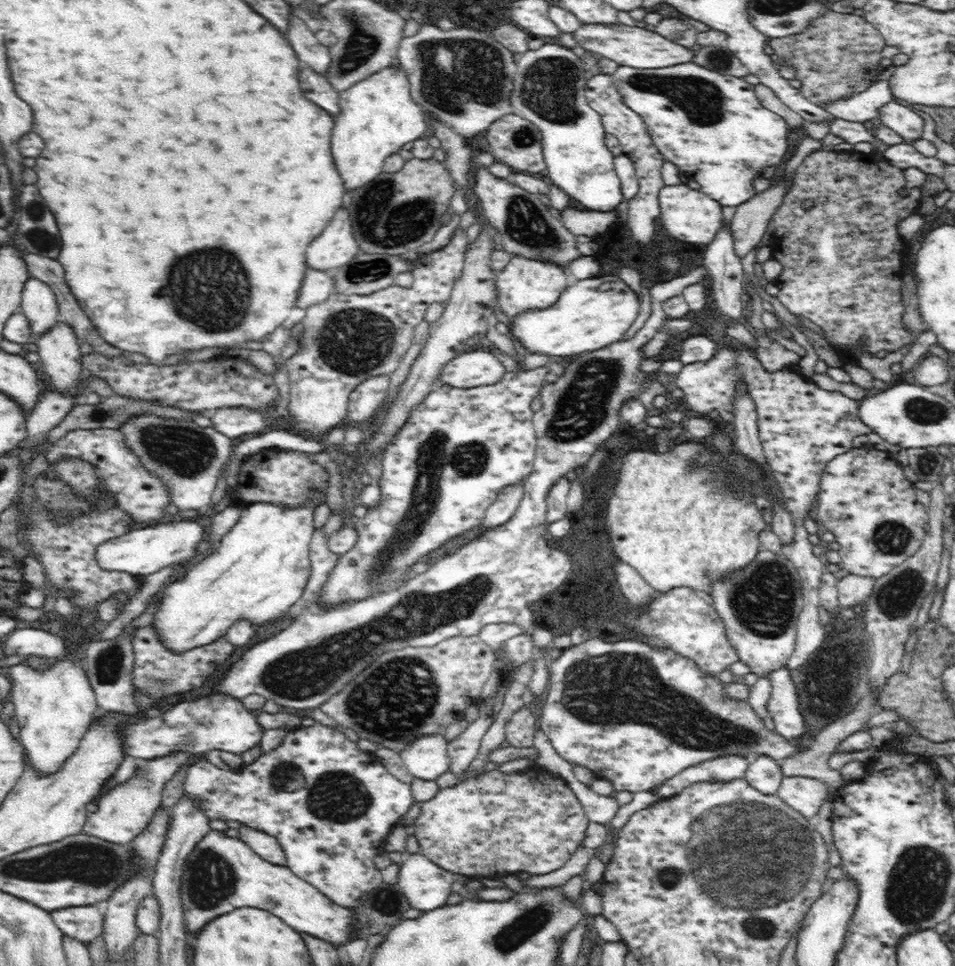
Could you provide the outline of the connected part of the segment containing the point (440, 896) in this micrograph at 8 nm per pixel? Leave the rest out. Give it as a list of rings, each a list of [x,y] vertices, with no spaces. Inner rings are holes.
[[[419,852],[405,856],[400,866],[397,885],[411,908],[423,913],[447,905],[454,874]]]

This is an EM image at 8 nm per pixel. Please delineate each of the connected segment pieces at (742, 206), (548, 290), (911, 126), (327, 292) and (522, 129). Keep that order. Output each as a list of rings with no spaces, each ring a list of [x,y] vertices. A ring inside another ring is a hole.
[[[783,178],[765,190],[755,192],[736,206],[730,224],[734,248],[740,258],[752,252],[760,242],[768,228],[768,222],[778,210],[778,206],[782,206],[790,186],[792,186],[791,178],[789,181]]]
[[[522,257],[511,258],[508,265],[496,272],[498,307],[510,319],[511,324],[523,313],[550,308],[567,289],[564,271],[559,266],[545,264],[544,261],[532,261]]]
[[[892,100],[878,109],[881,122],[906,141],[921,138],[924,118],[912,106]]]
[[[310,267],[305,271],[303,285],[296,298],[296,306],[307,309],[328,300],[334,291],[334,278],[328,276],[325,271]]]
[[[514,112],[505,114],[488,128],[485,137],[494,158],[508,165],[513,171],[539,175],[546,168],[542,152],[542,133],[527,118],[518,116]]]

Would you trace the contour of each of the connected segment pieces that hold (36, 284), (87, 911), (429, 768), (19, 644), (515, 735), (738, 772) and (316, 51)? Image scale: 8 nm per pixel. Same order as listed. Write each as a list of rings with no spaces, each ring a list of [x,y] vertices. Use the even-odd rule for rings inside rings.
[[[29,278],[21,294],[19,311],[28,319],[34,342],[52,331],[59,321],[58,303],[53,290],[43,280]]]
[[[90,905],[51,911],[51,917],[66,936],[87,946],[103,932],[103,913],[102,906]]]
[[[442,734],[420,737],[398,753],[414,778],[435,781],[451,768],[447,741]]]
[[[21,628],[13,630],[3,640],[3,651],[6,656],[18,654],[44,655],[49,659],[68,658],[68,647],[61,637],[44,629]]]
[[[520,706],[505,726],[505,740],[516,748],[530,748],[536,734],[536,718],[525,706]]]
[[[744,757],[712,758],[711,761],[682,770],[676,776],[659,785],[654,790],[654,793],[660,799],[668,799],[680,794],[684,788],[698,782],[729,784],[732,781],[744,778],[748,765],[749,762],[746,762]]]
[[[291,12],[286,37],[297,54],[298,60],[305,67],[311,68],[318,74],[326,75],[331,62],[329,47],[320,44],[316,35],[308,29],[304,21],[292,15]]]

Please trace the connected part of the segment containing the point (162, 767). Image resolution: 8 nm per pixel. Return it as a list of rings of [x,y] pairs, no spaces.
[[[177,751],[169,755],[161,755],[160,757],[152,758],[152,760],[143,761],[139,759],[142,764],[138,764],[134,776],[128,782],[122,782],[110,790],[106,790],[102,796],[98,797],[98,802],[94,802],[98,808],[96,812],[87,815],[85,824],[83,825],[83,833],[91,835],[94,838],[103,839],[106,842],[118,843],[126,845],[134,841],[147,827],[154,821],[155,812],[161,806],[161,795],[164,784],[178,772],[182,765],[188,765],[189,754],[186,751]]]

